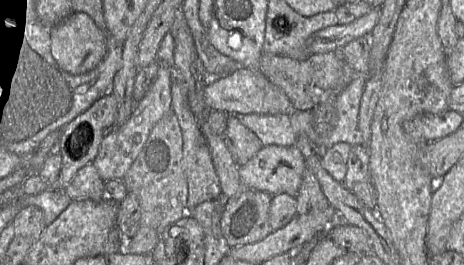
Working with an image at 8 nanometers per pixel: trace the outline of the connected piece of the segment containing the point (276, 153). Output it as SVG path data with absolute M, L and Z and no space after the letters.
M267 145L262 146L260 151L246 164L239 166L239 175L242 183L248 188L271 195L286 193L296 198L306 168L307 157L298 146Z

